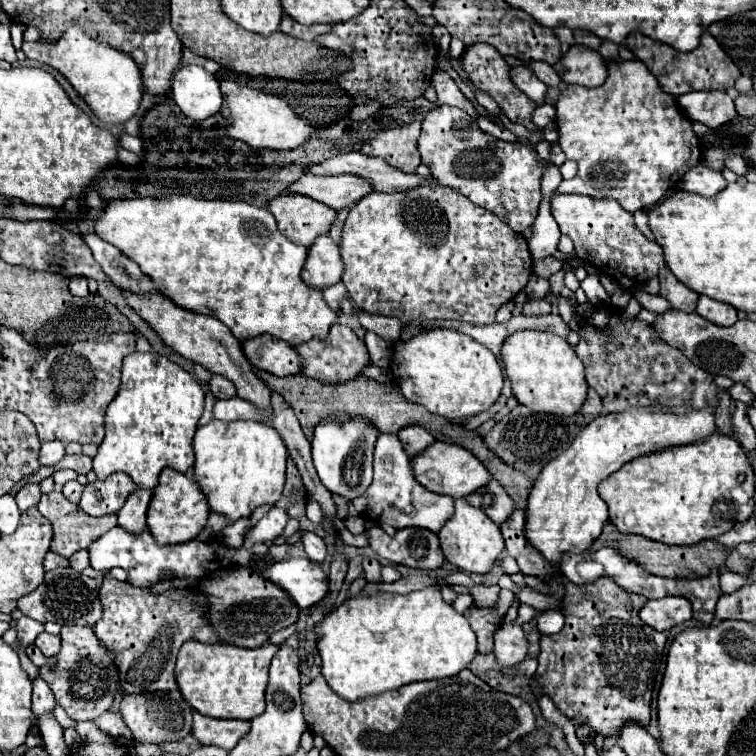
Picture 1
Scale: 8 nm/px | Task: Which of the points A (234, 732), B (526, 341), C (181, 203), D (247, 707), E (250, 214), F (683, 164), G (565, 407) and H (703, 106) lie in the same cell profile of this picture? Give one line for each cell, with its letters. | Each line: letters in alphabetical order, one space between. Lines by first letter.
A
B G
C E
D
F
H

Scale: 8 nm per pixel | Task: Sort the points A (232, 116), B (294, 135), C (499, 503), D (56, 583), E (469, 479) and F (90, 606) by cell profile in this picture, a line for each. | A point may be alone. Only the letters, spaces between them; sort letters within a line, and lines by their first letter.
A B
C
D F
E

